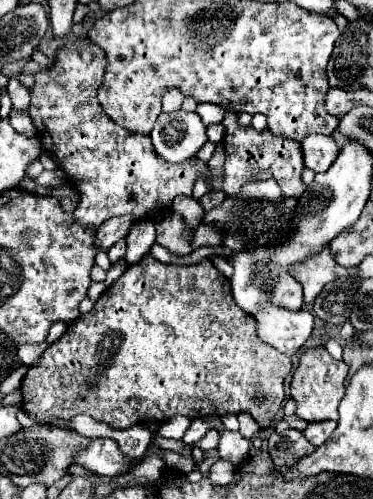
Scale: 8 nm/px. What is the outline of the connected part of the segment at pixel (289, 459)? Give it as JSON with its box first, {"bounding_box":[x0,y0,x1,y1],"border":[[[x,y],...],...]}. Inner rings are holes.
{"bounding_box":[269,430,315,468],"border":[[[285,430],[283,434],[273,432],[269,436],[269,454],[275,462],[275,468],[291,468],[297,466],[301,458],[311,454],[315,450],[313,444],[307,442],[307,438],[299,430]]]}

